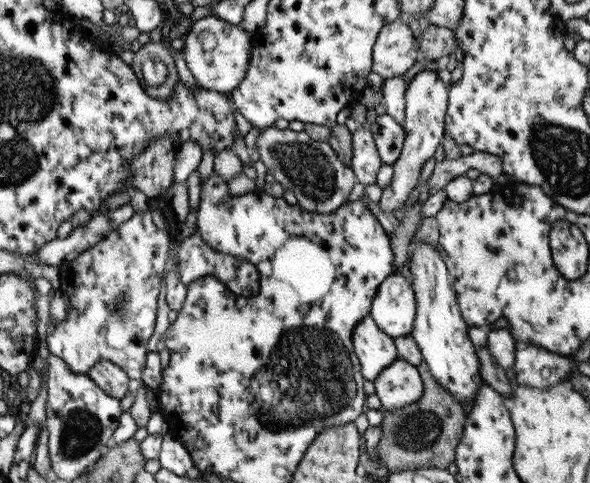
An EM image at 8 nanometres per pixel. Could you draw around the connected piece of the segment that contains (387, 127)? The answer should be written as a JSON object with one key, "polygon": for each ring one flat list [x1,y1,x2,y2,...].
{"polygon":[[385,112,383,115,378,114,368,128,373,132,383,164,393,165,401,154,406,138,403,125]]}

